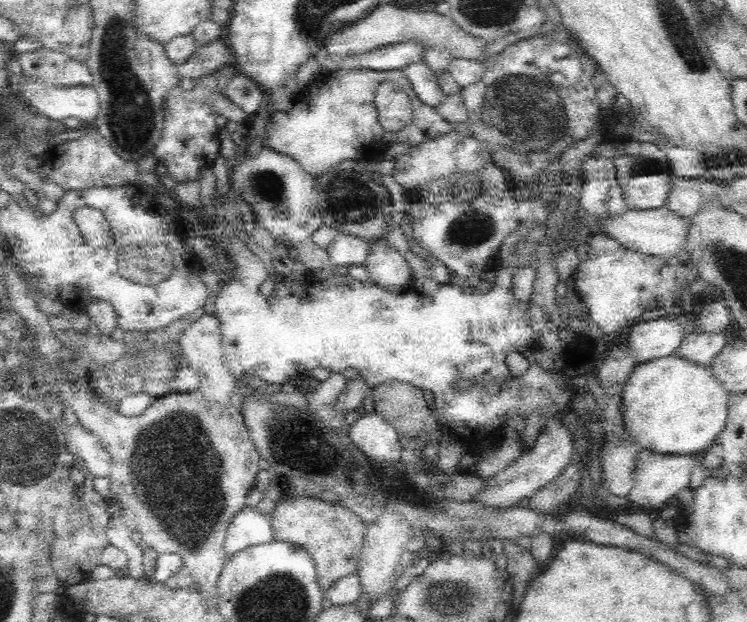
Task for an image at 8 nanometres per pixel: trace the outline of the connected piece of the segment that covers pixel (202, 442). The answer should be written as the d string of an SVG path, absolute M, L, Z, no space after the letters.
M57 371L47 372L48 382L46 386L55 387L60 399L63 403L66 403L74 409L74 413L78 417L78 421L84 428L92 432L96 437L100 438L100 443L102 447L106 450L106 453L110 455L111 467L107 478L110 481L110 494L108 500L110 503L116 504L119 508L119 517L123 526L130 529L132 532L140 532L142 535L141 542L144 542L146 546L154 549L159 555L164 553L175 553L183 558L183 566L187 567L189 573L194 578L194 585L206 600L212 600L216 598L217 595L217 584L220 571L222 570L223 564L229 559L229 555L225 551L224 543L225 536L227 533L228 525L235 514L238 514L242 508L244 508L245 498L250 494L250 491L255 487L254 480L256 480L256 474L258 474L258 462L260 462L260 453L256 451L253 441L250 439L248 430L243 421L243 414L233 406L232 403L227 405L222 405L214 401L206 401L202 397L202 393L199 390L194 390L194 392L180 393L171 392L167 395L160 395L155 397L152 404L146 408L146 410L139 414L138 416L124 416L120 414L120 411L113 405L108 404L108 402L102 402L98 396L94 396L88 388L88 383L83 380L82 384L79 384L77 380L62 382L61 377Z

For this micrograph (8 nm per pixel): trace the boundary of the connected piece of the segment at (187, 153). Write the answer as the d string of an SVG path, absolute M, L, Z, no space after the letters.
M229 67L224 74L206 74L196 79L192 89L184 90L176 86L166 94L163 105L165 124L161 138L152 153L158 162L166 164L167 175L177 183L200 178L202 168L212 167L214 160L219 156L219 127L214 121L218 114L210 109L210 95L218 91L224 93L234 73L234 67Z

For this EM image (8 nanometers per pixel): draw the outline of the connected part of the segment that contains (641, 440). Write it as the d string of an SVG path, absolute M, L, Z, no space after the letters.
M673 355L637 364L622 391L622 418L638 449L700 455L724 430L729 393L709 367Z

